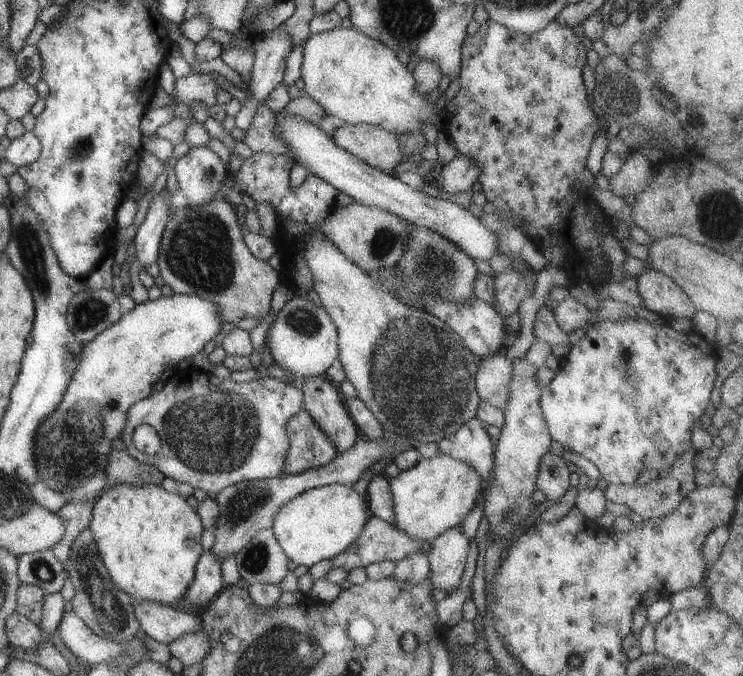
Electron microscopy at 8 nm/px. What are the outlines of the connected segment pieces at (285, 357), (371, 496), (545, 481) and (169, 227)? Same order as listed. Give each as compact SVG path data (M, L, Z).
M295 295L274 318L271 332L267 333L273 362L278 362L303 378L325 375L332 362L339 358L338 328L332 322L328 310L323 305L318 307L308 298Z
M374 474L366 488L369 513L385 522L394 524L394 496L390 491L389 480L383 474Z
M546 452L540 460L538 476L536 476L536 490L546 496L546 500L553 500L557 504L566 494L570 484L570 470L563 457L555 453Z
M220 198L216 200L212 200L212 202L208 202L208 204L202 204L202 206L198 206L198 208L182 208L182 210L175 209L175 211L169 217L169 222L166 224L165 230L163 231L163 236L160 244L160 254L158 254L158 260L156 260L155 264L160 268L159 276L162 277L165 284L168 284L170 288L174 291L174 293L179 294L194 294L194 296L198 296L199 298L204 298L208 300L208 302L214 302L216 306L218 306L218 312L220 312L220 308L222 308L222 322L224 323L237 323L243 318L255 318L259 323L263 320L267 320L268 312L271 310L271 302L272 295L275 290L280 286L282 281L280 280L280 272L271 268L268 261L258 260L248 249L244 242L245 231L244 228L241 227L238 221L238 217L236 214L236 207L227 202L225 198Z

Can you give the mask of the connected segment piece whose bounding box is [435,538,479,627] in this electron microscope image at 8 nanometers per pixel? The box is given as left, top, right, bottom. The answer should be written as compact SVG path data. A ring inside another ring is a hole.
M469 540L469 553L465 562L465 570L456 592L436 603L436 615L445 627L454 627L463 620L462 607L467 599L472 598L471 584L478 558L478 540Z

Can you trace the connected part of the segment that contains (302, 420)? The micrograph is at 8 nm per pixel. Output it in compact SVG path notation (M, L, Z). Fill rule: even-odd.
M300 410L286 426L290 450L284 464L285 474L297 474L329 464L338 455L334 442L324 434L316 420L305 410Z

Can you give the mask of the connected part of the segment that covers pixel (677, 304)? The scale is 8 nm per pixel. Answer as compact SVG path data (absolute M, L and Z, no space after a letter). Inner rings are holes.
M645 268L637 278L637 290L642 296L644 309L655 314L692 320L698 312L688 294L662 272Z

